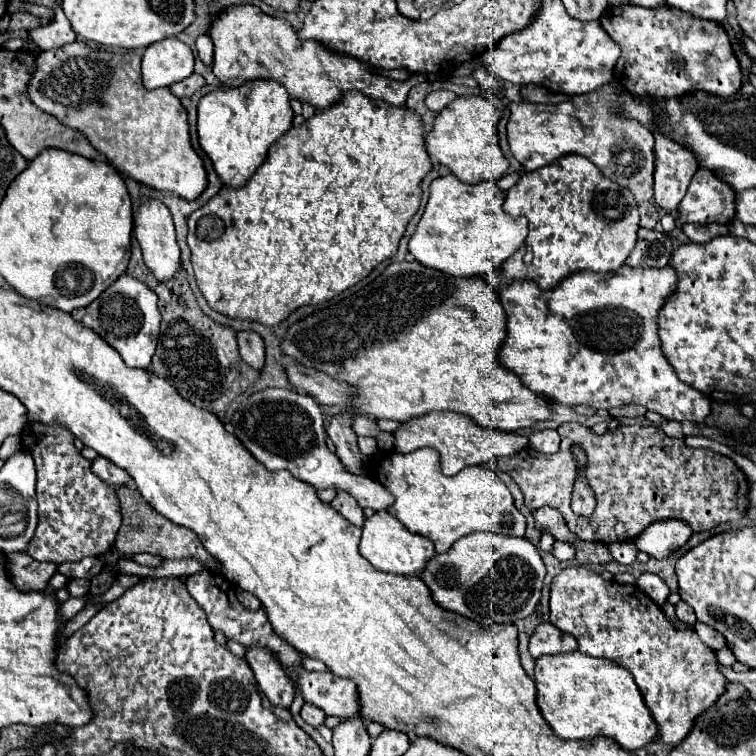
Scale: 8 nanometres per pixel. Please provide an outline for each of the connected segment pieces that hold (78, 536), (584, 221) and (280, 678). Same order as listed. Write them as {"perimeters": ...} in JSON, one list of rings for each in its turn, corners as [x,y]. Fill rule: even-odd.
{"perimeters":[[[[28,421],[26,427],[20,433],[20,445],[24,451],[28,451],[34,457],[34,467],[38,475],[38,517],[40,523],[36,527],[36,535],[30,541],[28,555],[36,557],[38,561],[54,561],[54,563],[74,563],[84,557],[98,557],[110,551],[114,537],[122,525],[120,515],[120,501],[116,495],[116,489],[112,489],[108,483],[100,481],[90,471],[90,461],[82,457],[82,453],[74,447],[74,435],[68,427],[58,423],[38,423]]],[[[564,155],[554,163],[540,167],[536,171],[524,171],[516,185],[506,191],[504,211],[516,217],[526,217],[530,221],[530,233],[524,245],[504,263],[504,281],[532,279],[540,289],[556,287],[564,277],[574,271],[596,271],[608,273],[624,265],[626,257],[634,249],[636,231],[640,229],[638,205],[634,195],[602,175],[602,171],[580,155]]],[[[252,645],[246,649],[244,657],[256,675],[258,687],[270,699],[270,703],[290,707],[294,699],[294,685],[290,683],[288,673],[284,673],[276,655],[266,647]]]]}

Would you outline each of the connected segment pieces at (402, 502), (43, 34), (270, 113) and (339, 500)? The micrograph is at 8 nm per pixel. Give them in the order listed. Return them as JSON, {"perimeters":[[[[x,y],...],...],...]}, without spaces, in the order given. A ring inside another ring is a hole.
{"perimeters":[[[[422,447],[406,455],[388,455],[376,463],[376,479],[396,497],[396,503],[388,509],[398,517],[412,533],[432,539],[436,553],[448,551],[460,537],[474,531],[492,531],[502,535],[524,537],[526,519],[514,507],[508,487],[484,465],[466,467],[454,477],[442,475],[438,451]]],[[[60,7],[55,11],[54,21],[50,21],[44,27],[36,27],[36,29],[28,31],[28,41],[38,45],[40,49],[60,47],[62,43],[70,43],[74,39],[76,39],[76,33],[72,31],[72,27],[66,21],[66,15]]],[[[254,79],[240,87],[220,87],[206,93],[198,103],[200,147],[212,159],[222,183],[240,187],[264,163],[268,147],[290,129],[292,117],[290,95],[274,79]]],[[[338,491],[330,505],[336,507],[336,511],[340,515],[344,515],[348,521],[352,521],[354,525],[358,525],[358,527],[364,525],[364,511],[348,491]]]]}

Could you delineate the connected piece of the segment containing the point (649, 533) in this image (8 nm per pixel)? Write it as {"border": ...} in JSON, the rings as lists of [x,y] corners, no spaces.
{"border":[[[658,521],[652,523],[648,529],[640,533],[640,537],[634,539],[634,545],[638,551],[648,553],[656,559],[666,559],[672,549],[682,547],[692,535],[692,529],[684,525],[684,521]]]}

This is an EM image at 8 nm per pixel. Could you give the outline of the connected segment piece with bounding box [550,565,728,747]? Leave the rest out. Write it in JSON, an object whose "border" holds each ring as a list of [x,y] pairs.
{"border":[[[584,565],[566,567],[554,577],[550,585],[550,623],[556,625],[560,631],[574,635],[580,653],[616,661],[634,675],[644,703],[658,725],[658,739],[666,745],[678,745],[692,729],[694,719],[704,709],[712,707],[726,689],[728,681],[718,671],[720,665],[714,651],[708,649],[696,637],[696,631],[676,629],[662,613],[662,609],[636,585],[620,585],[616,581],[606,581],[602,579],[602,575]]]}

